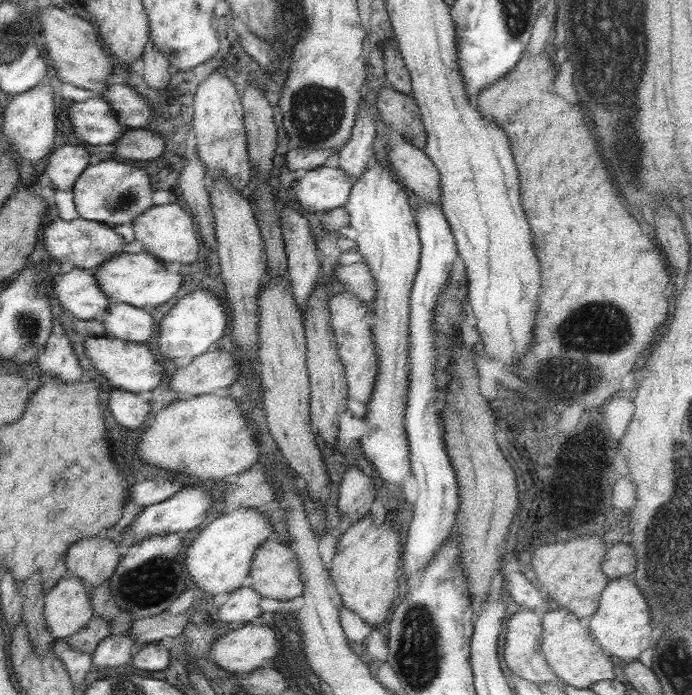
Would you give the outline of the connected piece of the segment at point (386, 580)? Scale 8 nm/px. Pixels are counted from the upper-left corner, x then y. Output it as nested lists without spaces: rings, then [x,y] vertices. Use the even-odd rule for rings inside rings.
[[[399,506],[388,508],[385,520],[376,525],[369,513],[350,525],[336,538],[335,554],[329,567],[329,578],[339,602],[365,624],[381,624],[393,604],[401,569],[399,545],[399,521],[393,521],[394,514],[400,513]]]

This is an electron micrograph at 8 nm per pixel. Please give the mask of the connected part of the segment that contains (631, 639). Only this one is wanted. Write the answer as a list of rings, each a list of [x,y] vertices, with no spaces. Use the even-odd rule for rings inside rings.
[[[633,574],[609,581],[600,593],[596,612],[585,621],[592,641],[613,658],[626,663],[637,661],[639,654],[648,647],[651,617],[643,595],[635,587]]]

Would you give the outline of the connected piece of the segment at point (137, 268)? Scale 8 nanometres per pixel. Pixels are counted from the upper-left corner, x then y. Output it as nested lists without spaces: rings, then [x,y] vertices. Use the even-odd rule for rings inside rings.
[[[145,251],[139,253],[113,253],[112,257],[104,260],[94,270],[94,277],[107,302],[121,303],[148,310],[167,302],[172,294],[177,292],[181,282],[178,272],[167,273],[163,263]]]

